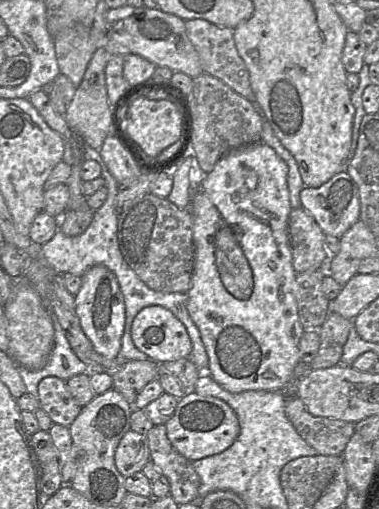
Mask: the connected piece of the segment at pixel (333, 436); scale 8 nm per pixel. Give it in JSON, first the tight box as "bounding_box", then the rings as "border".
{"bounding_box":[285,396,355,455],"border":[[[297,396],[287,397],[285,413],[302,439],[321,455],[342,455],[355,432],[355,423],[312,415]]]}

